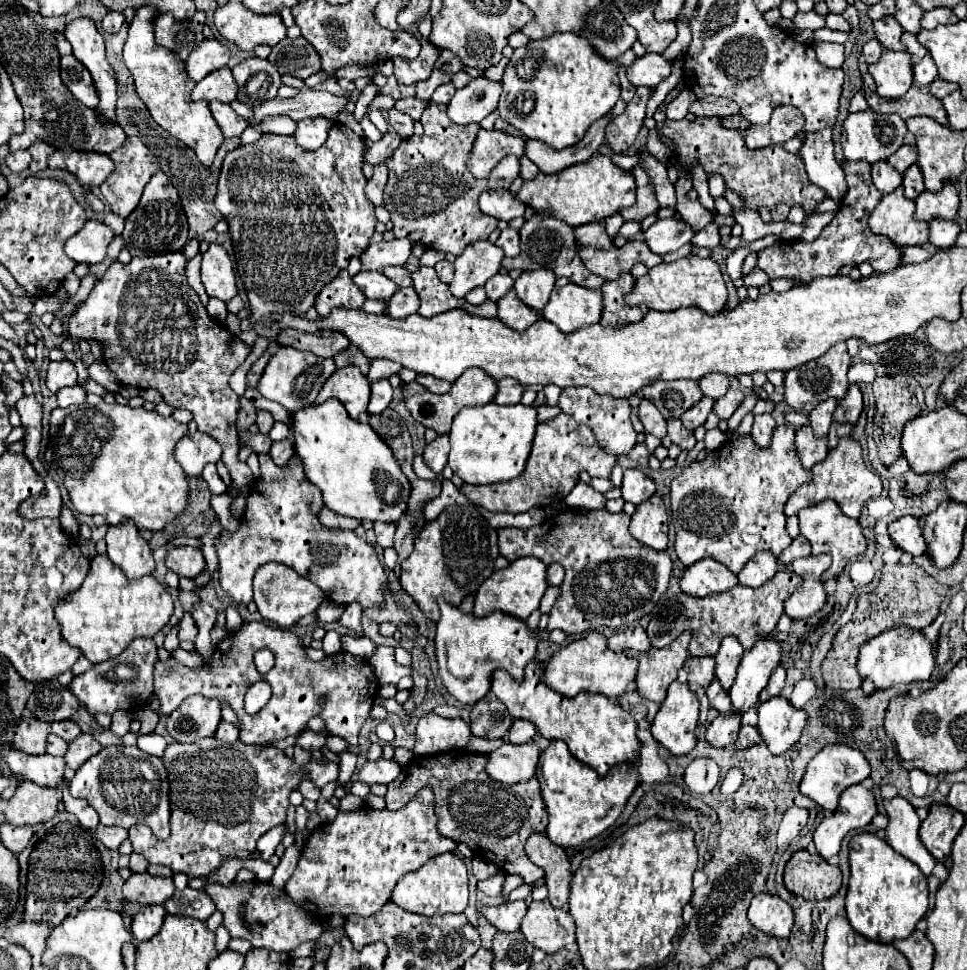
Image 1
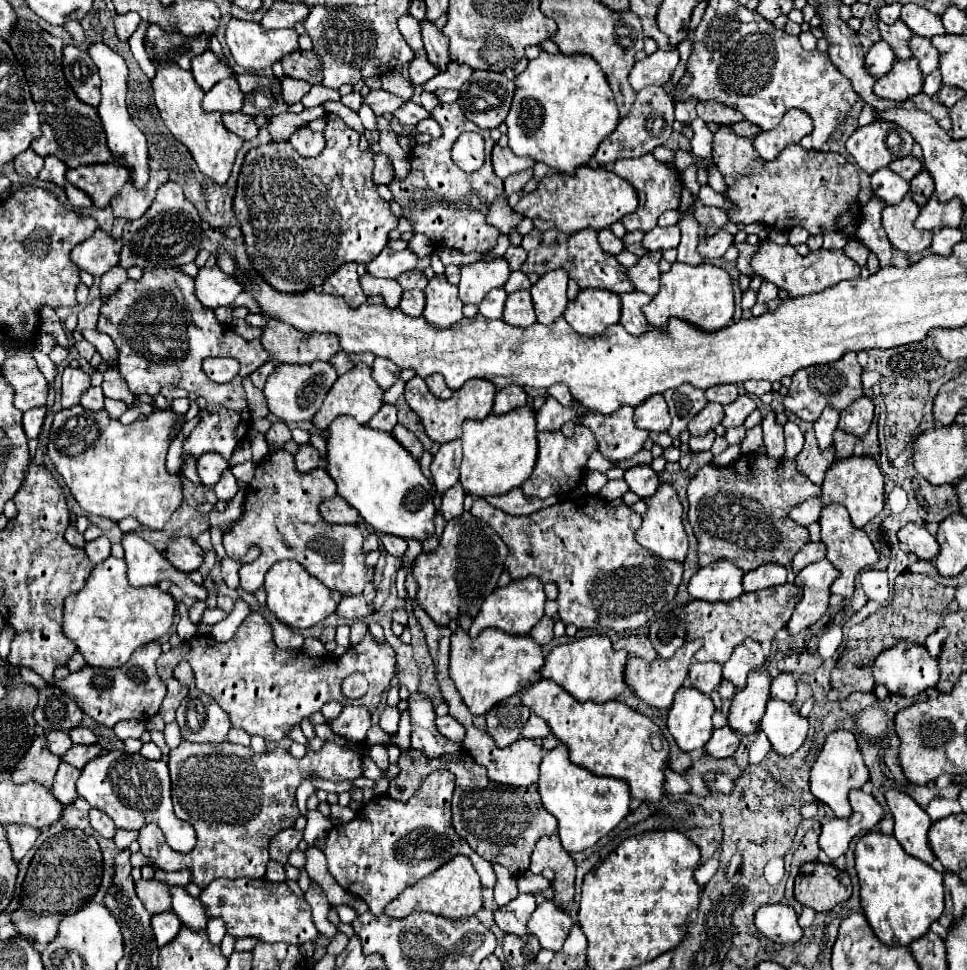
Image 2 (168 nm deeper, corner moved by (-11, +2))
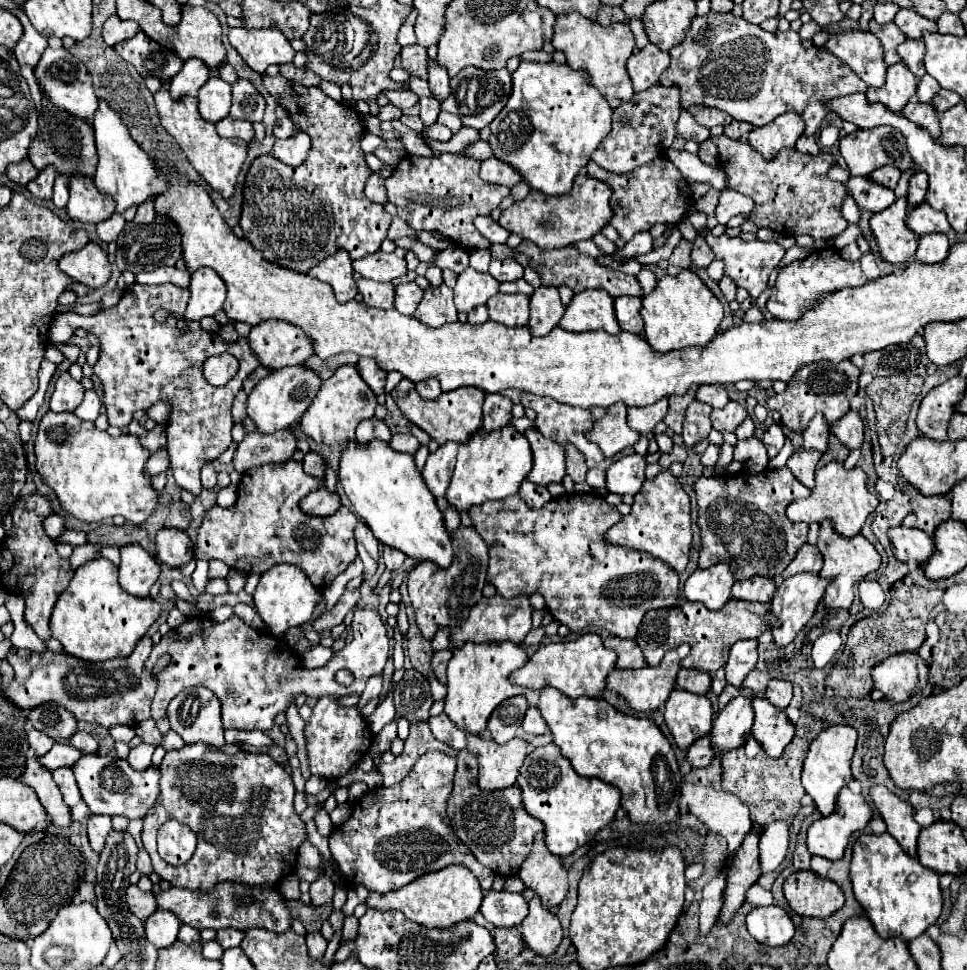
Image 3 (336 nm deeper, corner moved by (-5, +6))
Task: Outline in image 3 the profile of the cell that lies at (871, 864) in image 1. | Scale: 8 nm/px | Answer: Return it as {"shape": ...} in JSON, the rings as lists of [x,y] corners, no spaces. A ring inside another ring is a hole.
{"shape":[[[888,832],[862,834],[854,842],[850,878],[856,900],[882,938],[896,936],[904,942],[910,942],[932,926],[942,912],[938,874],[922,866],[918,858],[906,856],[902,846]]]}

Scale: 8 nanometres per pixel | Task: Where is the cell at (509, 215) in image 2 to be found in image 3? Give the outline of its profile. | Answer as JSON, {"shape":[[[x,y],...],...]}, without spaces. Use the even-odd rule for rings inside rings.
{"shape":[[[488,214],[486,216],[478,216],[476,220],[474,220],[474,226],[480,230],[480,234],[482,236],[486,236],[492,244],[504,244],[506,242],[506,238],[508,238],[508,234],[510,232],[506,232],[506,228],[500,228],[500,224],[496,222],[496,220],[492,220]]]}

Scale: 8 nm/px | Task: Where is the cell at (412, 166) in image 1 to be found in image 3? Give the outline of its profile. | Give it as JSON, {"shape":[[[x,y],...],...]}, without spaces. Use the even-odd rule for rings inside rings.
{"shape":[[[466,150],[458,154],[444,152],[432,158],[404,156],[394,168],[392,176],[386,178],[388,200],[396,204],[398,216],[414,230],[440,232],[456,246],[466,250],[490,248],[490,242],[474,228],[472,222],[478,214],[490,214],[496,206],[500,206],[502,198],[510,194],[510,188],[486,184],[478,172],[480,160],[466,156]]]}

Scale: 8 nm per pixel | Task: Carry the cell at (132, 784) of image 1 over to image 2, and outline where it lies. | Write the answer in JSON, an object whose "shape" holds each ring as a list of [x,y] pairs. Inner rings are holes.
{"shape":[[[106,752],[102,756],[96,756],[92,764],[86,764],[82,768],[82,776],[78,778],[78,794],[88,800],[92,808],[102,810],[108,814],[116,828],[124,830],[140,830],[148,822],[156,822],[166,842],[172,850],[188,854],[196,846],[196,832],[194,828],[178,820],[172,810],[170,800],[170,776],[168,766],[162,760],[146,760],[140,754],[128,754],[128,752]]]}

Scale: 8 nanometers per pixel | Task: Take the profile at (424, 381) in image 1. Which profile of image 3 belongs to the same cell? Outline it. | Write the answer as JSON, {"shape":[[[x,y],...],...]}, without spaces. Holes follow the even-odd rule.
{"shape":[[[428,378],[428,380],[418,382],[418,384],[416,384],[416,390],[418,390],[418,394],[420,394],[422,398],[426,398],[426,400],[436,400],[436,398],[442,394],[440,382],[438,382],[436,378]]]}

